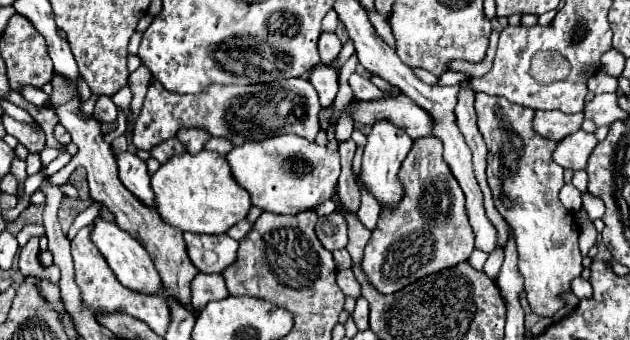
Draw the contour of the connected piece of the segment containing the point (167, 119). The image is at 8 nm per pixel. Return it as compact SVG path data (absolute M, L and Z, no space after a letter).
M276 79L274 83L256 83L248 87L212 85L198 95L168 93L158 81L152 81L132 137L138 149L152 149L154 145L174 137L178 127L204 127L212 137L226 137L234 145L286 133L312 141L320 131L320 109L318 93L306 79Z

